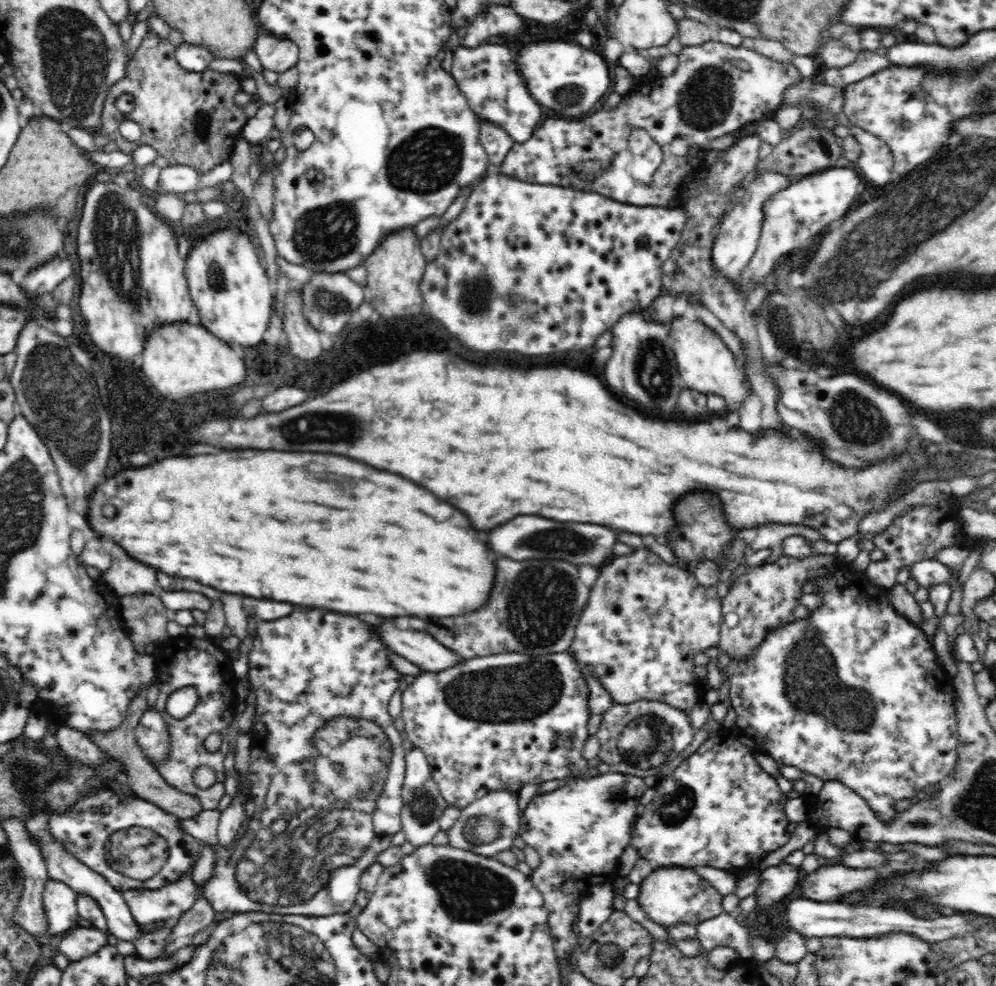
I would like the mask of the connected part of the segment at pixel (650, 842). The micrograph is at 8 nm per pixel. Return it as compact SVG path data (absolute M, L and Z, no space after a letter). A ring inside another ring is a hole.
M725 732L708 737L654 789L654 800L641 807L631 834L631 846L636 849L639 858L650 862L654 869L664 866L712 866L727 871L745 869L786 846L792 836L786 831L789 821L784 811L784 804L789 798L780 791L776 779L756 762L752 750L742 744L736 735Z

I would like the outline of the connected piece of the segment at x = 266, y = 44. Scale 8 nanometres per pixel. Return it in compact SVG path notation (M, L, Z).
M270 33L259 34L253 50L266 71L290 73L296 69L299 62L299 48L296 43Z

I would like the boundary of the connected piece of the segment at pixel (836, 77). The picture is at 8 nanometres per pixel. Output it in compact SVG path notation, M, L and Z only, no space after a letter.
M872 50L857 52L856 61L845 68L827 68L824 70L824 80L832 86L844 89L848 84L860 82L866 76L872 76L892 67L885 56L878 55Z

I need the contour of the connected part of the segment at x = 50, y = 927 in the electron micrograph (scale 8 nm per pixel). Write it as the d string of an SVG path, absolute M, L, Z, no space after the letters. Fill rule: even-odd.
M50 879L43 892L43 907L46 913L47 932L63 936L78 922L77 893L66 883Z

